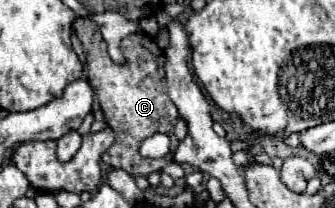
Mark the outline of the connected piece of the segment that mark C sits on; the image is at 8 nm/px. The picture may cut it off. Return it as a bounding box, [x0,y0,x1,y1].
[74,18,180,178]

